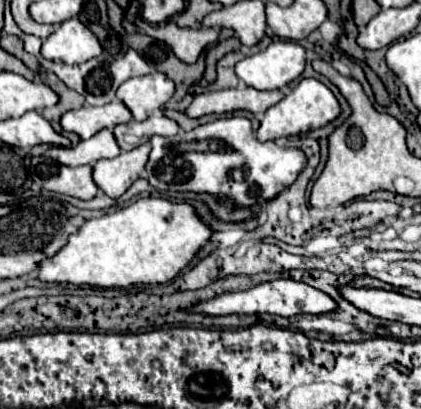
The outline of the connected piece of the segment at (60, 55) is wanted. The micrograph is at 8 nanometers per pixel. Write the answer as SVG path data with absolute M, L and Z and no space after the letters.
M68 19L42 43L42 57L56 63L84 63L98 57L102 47L96 35L78 19Z

